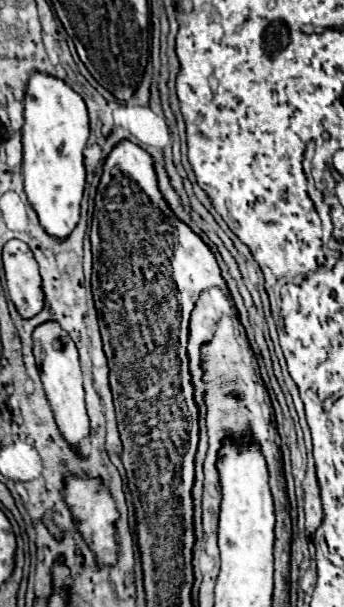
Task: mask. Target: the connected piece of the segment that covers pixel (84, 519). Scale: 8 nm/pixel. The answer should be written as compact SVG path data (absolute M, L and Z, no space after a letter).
M75 475L65 477L65 501L73 511L73 517L79 521L79 533L89 543L93 553L97 555L101 565L113 565L117 559L117 539L115 539L115 523L119 519L119 511L115 501L107 489L103 489L101 479L79 479Z

